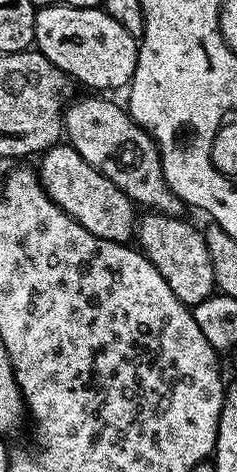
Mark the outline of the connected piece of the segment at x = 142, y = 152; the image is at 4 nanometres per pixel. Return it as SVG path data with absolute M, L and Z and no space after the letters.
M80 100L77 104L69 103L64 110L64 136L67 143L71 144L74 150L78 150L78 154L82 154L82 158L90 162L90 166L94 166L94 170L110 178L110 182L114 182L118 190L126 193L133 204L144 210L163 212L165 216L181 215L182 201L170 190L166 182L160 161L160 147L150 133L132 121L132 117L121 105L119 108L112 100Z

